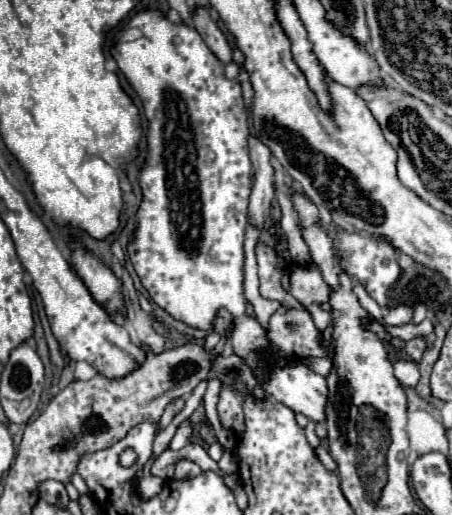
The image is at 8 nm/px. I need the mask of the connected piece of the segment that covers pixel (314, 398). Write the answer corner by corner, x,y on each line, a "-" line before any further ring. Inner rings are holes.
303,362
285,368
271,366
263,386
267,394
289,406
293,412
299,412
317,424
325,422
325,404
329,396
327,380

